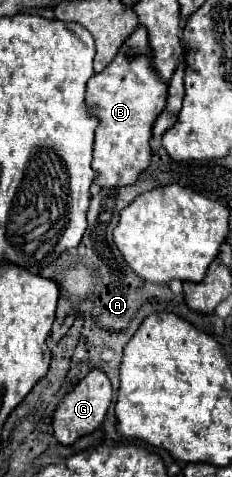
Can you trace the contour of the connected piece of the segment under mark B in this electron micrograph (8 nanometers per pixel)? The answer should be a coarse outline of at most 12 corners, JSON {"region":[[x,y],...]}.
{"region":[[143,26],[87,82],[101,188],[151,164],[167,84]]}

